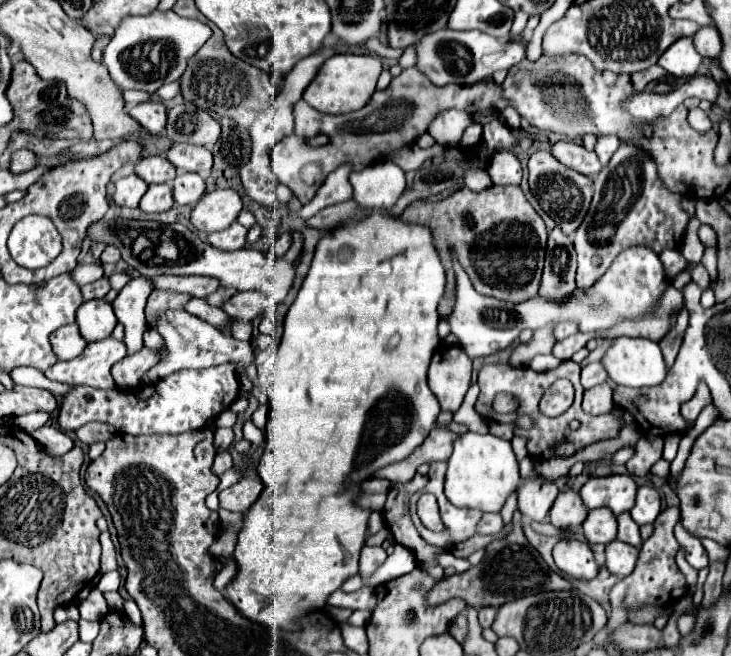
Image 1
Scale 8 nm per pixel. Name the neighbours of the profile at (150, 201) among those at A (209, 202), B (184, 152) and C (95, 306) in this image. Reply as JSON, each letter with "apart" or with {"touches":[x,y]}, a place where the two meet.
{"A":"apart","B":"apart","C":"apart"}

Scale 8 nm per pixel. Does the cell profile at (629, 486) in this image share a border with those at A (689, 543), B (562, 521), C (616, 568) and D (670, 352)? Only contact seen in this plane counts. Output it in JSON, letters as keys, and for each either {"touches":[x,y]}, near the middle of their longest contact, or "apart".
{"A":"apart","B":{"touches":[581,501]},"C":"apart","D":"apart"}

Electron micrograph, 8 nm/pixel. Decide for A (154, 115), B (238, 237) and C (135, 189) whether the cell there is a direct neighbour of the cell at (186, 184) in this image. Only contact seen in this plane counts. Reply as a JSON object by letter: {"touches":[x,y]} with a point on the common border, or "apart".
{"A":"apart","B":"apart","C":"apart"}

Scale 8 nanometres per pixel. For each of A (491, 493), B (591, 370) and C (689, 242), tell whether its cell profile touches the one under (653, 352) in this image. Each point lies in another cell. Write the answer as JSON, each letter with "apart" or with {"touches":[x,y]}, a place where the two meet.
{"A":"apart","B":{"touches":[605,369]},"C":"apart"}

